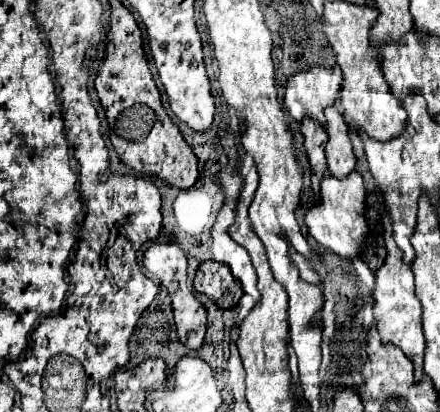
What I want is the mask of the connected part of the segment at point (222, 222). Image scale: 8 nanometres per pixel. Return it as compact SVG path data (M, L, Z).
M227 197L225 205L221 207L217 221L211 229L213 259L229 265L233 277L243 285L243 291L249 293L255 301L259 301L257 275L255 275L255 269L251 265L251 259L247 257L247 251L241 245L237 245L227 233L229 225L233 223L233 217L235 217L235 199Z

